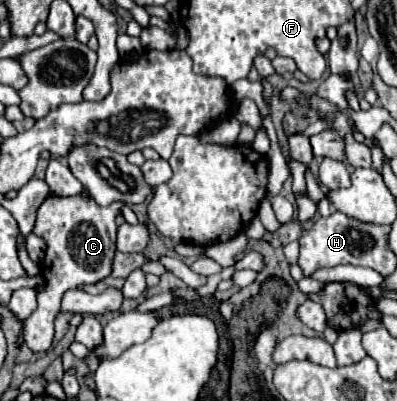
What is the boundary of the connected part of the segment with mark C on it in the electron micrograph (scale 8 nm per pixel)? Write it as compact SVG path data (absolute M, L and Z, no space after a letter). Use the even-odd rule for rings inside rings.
M50 195L38 209L34 233L46 241L46 257L42 265L42 277L46 281L46 291L38 295L38 307L22 323L24 343L36 353L46 351L52 345L54 319L60 311L60 299L64 291L76 289L86 283L98 283L112 273L112 259L116 251L114 219L120 213L122 203L112 203L108 207L88 201L84 195L56 197Z

